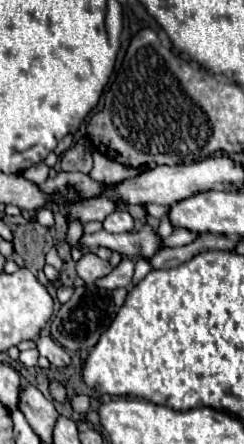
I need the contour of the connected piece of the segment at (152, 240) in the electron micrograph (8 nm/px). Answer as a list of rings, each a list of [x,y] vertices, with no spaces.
[[[143,227],[139,233],[111,235],[107,231],[97,231],[93,235],[83,235],[81,245],[85,247],[109,247],[127,257],[153,257],[159,251],[161,237],[151,229]]]

